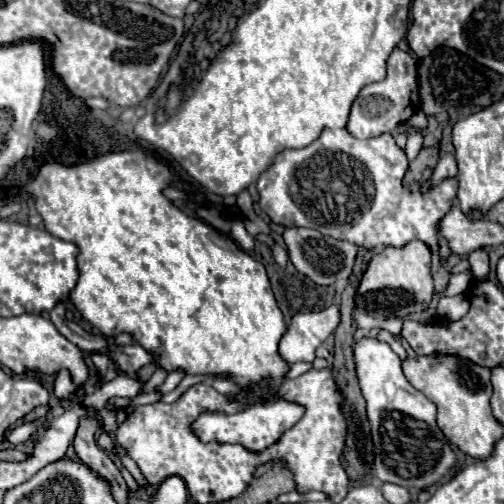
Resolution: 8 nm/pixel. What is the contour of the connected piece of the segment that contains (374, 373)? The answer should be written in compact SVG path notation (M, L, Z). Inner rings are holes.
M360 337L352 345L356 377L368 403L368 421L374 441L374 475L380 481L424 489L444 477L454 465L450 443L436 425L436 407L416 391L402 371L400 357L376 337Z

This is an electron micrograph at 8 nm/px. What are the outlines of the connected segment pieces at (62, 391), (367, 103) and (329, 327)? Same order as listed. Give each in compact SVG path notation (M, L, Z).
M67 370L59 371L53 388L53 393L58 398L74 398L74 391L75 397L82 397L84 396L84 388L82 386L74 386L72 383L70 373Z
M394 49L388 57L388 75L380 83L366 85L360 95L356 97L346 131L356 139L370 139L382 133L392 133L398 123L408 121L416 107L420 109L420 95L418 95L418 59L406 51Z
M330 307L328 311L318 313L304 313L294 315L288 323L286 333L278 343L278 353L286 363L300 363L300 361L314 361L314 351L320 347L326 337L336 329L340 321L338 307Z

